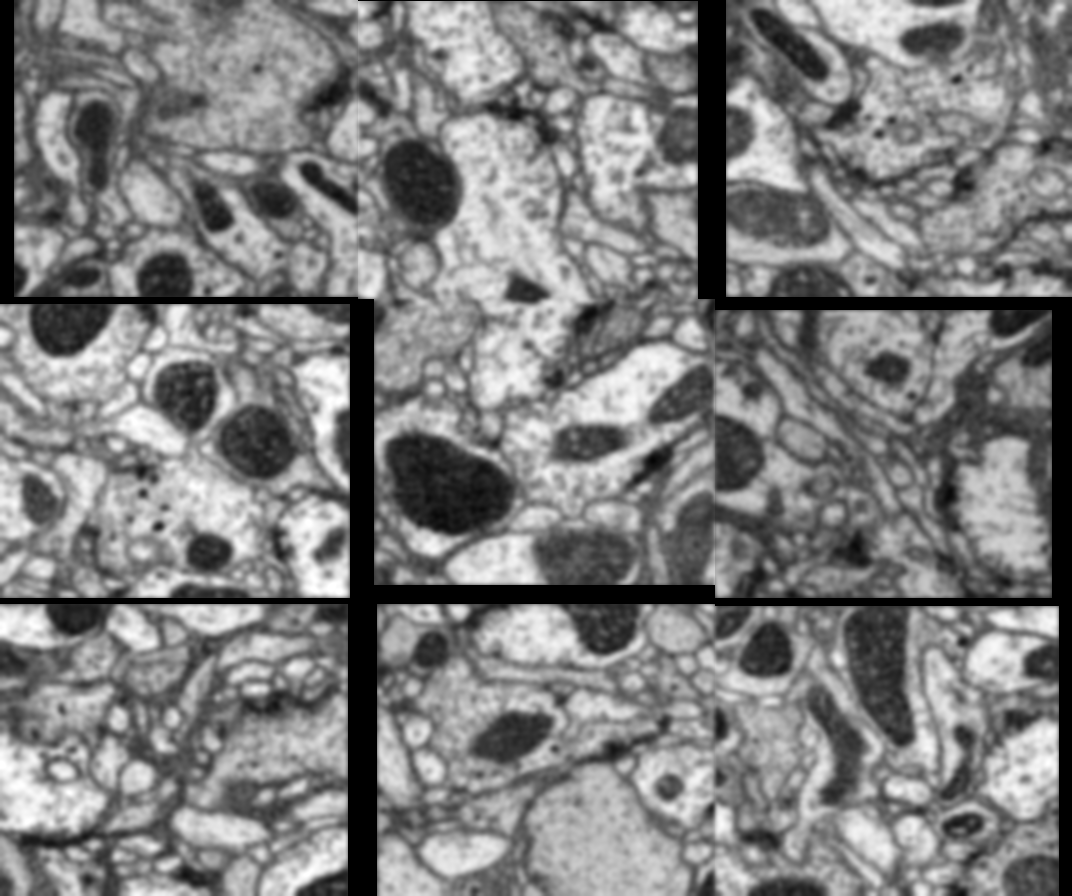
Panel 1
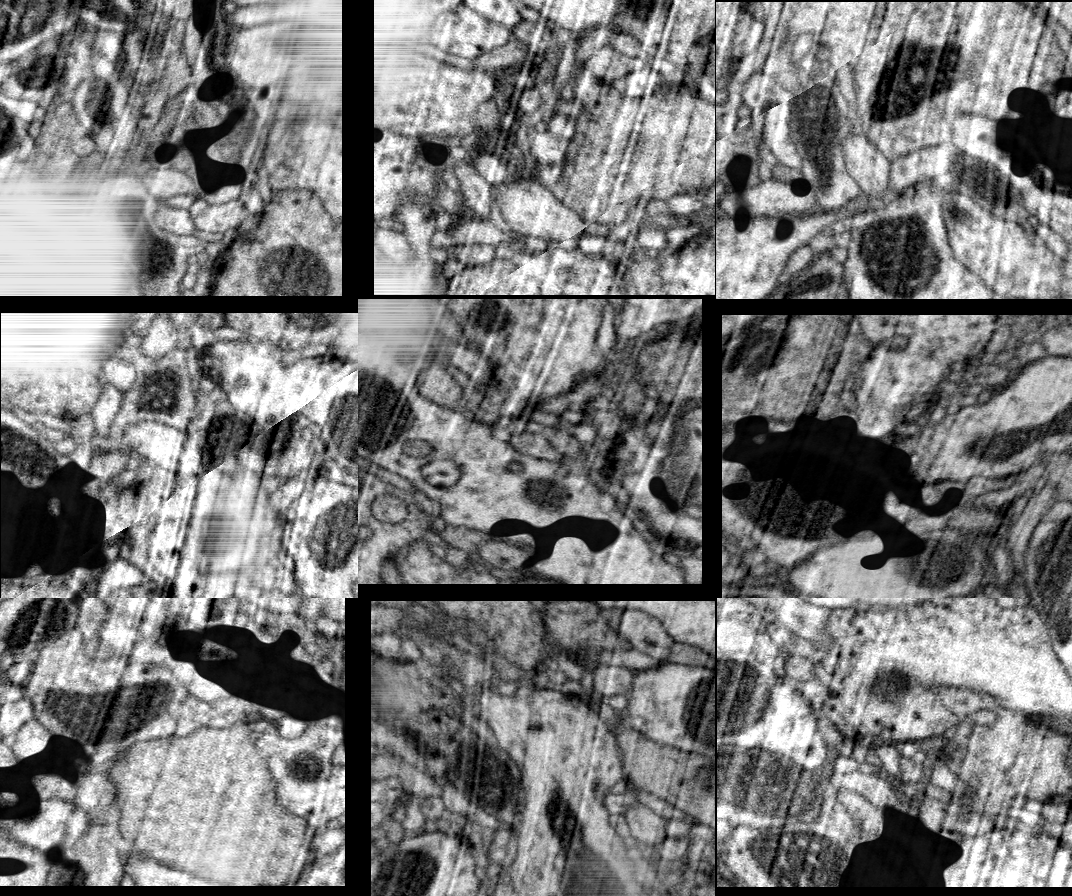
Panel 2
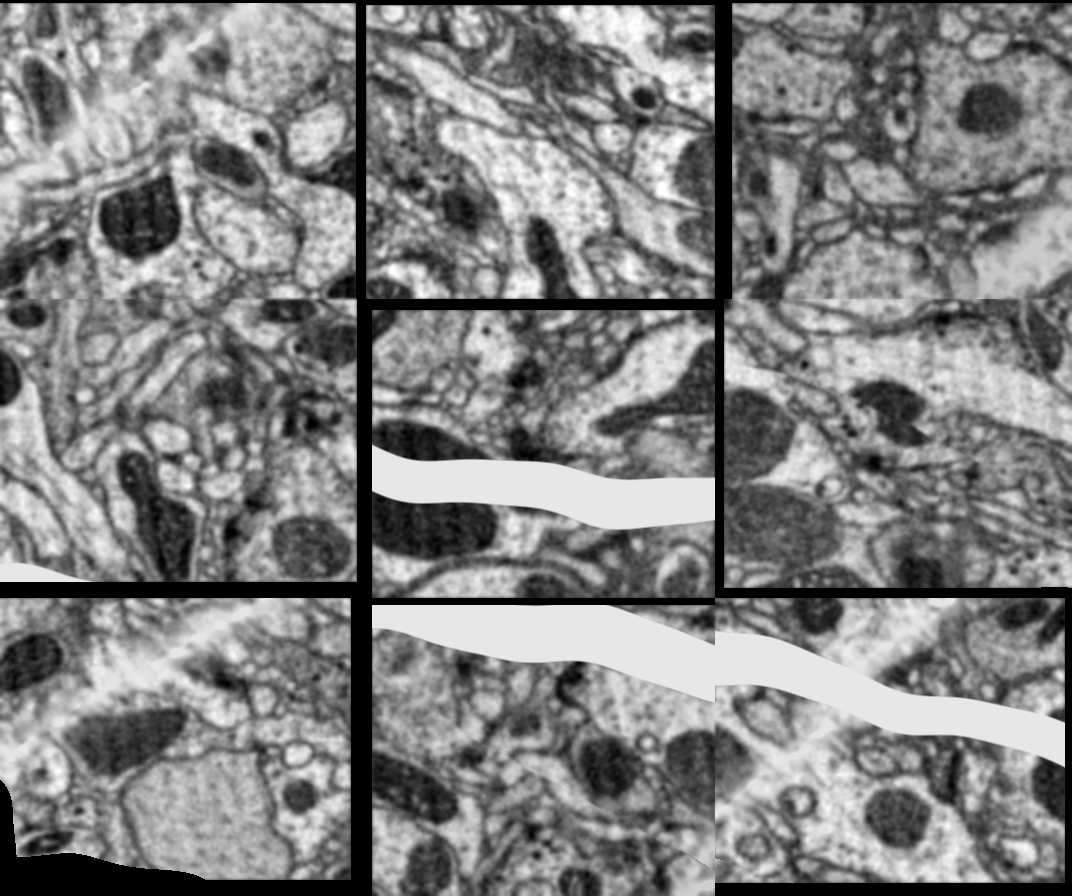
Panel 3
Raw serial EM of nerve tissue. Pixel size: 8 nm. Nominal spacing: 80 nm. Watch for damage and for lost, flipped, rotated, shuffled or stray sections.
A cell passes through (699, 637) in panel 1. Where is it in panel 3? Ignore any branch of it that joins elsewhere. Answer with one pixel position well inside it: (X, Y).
(277, 617)

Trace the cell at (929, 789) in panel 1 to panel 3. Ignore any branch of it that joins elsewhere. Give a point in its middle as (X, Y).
(168, 438)

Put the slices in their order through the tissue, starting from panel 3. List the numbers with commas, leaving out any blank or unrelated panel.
3, 2, 1

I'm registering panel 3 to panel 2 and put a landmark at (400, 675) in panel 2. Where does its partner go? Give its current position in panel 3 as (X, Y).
(399, 103)

